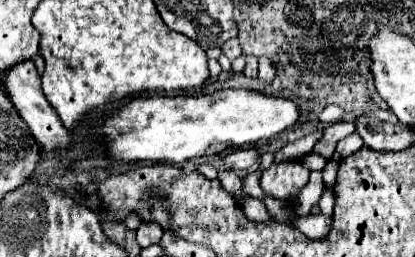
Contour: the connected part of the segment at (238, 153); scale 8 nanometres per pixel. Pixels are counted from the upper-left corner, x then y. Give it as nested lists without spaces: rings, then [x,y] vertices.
[[[243,148],[243,150],[235,150],[229,156],[225,156],[223,164],[229,170],[247,170],[257,162],[257,158],[259,154],[255,148]]]

